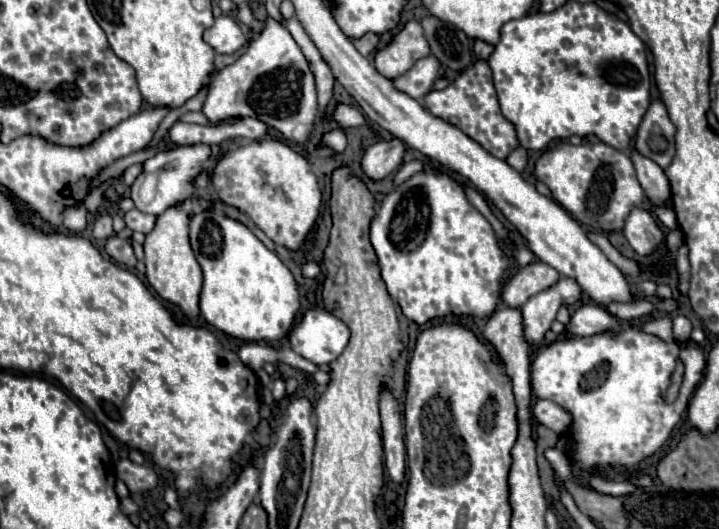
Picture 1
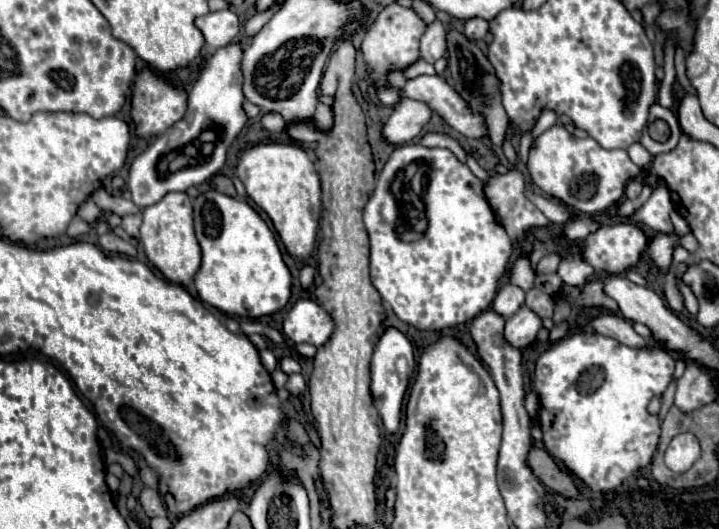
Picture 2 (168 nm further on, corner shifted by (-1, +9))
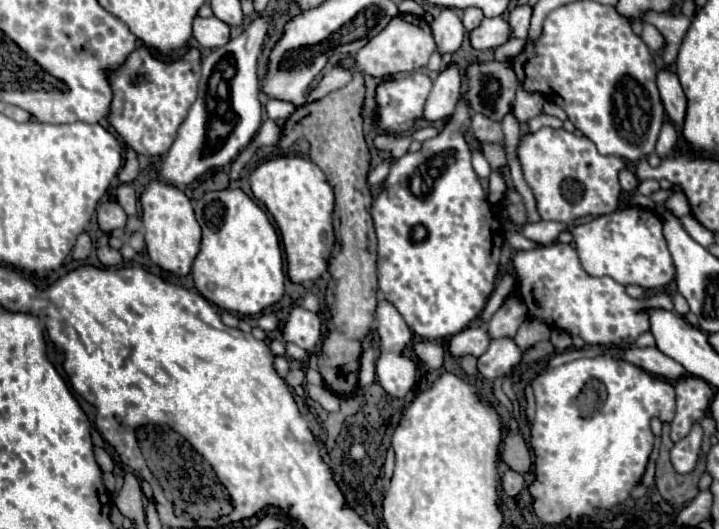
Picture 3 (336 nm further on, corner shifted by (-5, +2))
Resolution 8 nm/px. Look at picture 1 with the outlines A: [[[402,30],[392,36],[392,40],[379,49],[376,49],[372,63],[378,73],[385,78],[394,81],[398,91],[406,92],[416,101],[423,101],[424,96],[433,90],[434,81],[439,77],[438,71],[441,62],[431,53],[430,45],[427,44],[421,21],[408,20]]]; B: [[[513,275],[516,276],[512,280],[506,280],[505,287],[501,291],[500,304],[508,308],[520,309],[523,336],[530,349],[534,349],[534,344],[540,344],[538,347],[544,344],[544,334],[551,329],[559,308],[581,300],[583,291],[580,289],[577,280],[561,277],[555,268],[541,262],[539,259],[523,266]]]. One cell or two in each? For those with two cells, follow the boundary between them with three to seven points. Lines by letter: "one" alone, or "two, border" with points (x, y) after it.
A: two, border (431, 53), (421, 57), (409, 69), (392, 79)
B: two, border (560, 276), (554, 285), (532, 295), (521, 308)

